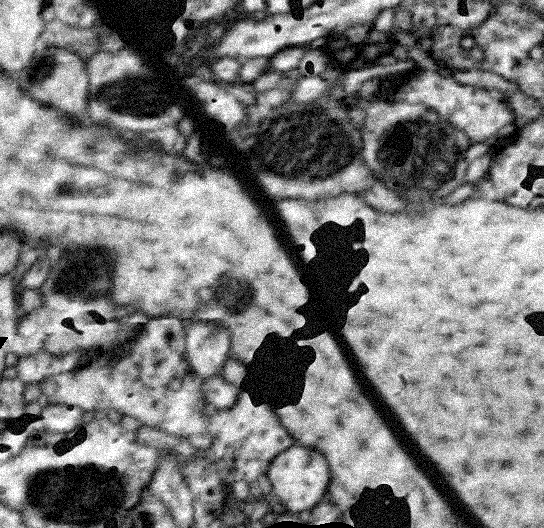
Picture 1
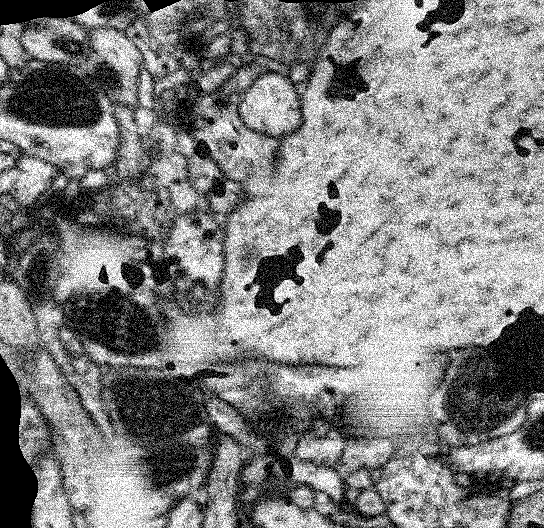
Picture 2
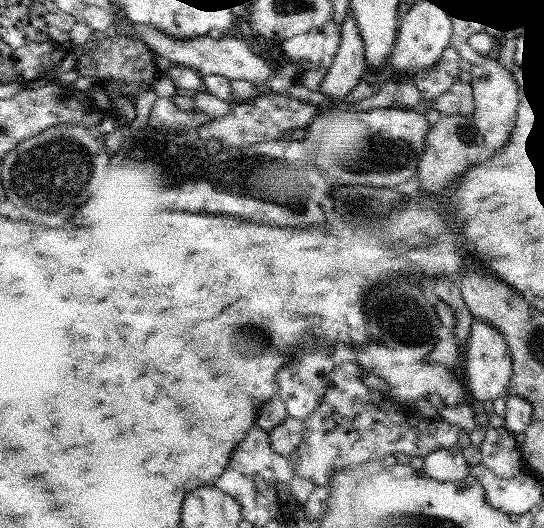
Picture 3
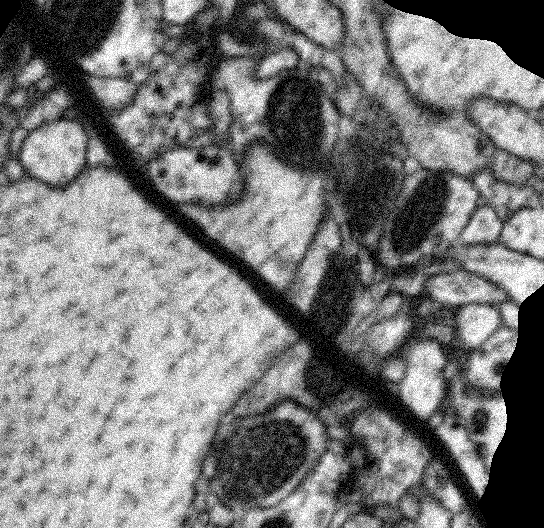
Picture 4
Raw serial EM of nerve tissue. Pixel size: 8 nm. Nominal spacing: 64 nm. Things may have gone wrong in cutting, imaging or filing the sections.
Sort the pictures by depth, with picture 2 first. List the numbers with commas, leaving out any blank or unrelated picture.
2, 4, 3, 1

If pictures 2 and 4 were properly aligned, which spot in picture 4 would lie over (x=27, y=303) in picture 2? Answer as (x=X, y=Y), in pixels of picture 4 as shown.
(x=309, y=31)

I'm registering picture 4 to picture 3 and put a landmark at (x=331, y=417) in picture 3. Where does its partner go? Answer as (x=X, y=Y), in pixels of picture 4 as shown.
(x=162, y=128)

